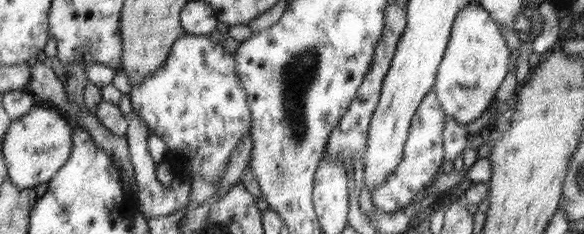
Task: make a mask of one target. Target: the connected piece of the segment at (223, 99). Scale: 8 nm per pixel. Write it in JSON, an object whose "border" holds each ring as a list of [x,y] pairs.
{"border":[[[186,34],[178,39],[172,45],[163,67],[150,73],[128,95],[133,111],[166,143],[168,153],[164,160],[170,163],[176,173],[185,175],[190,181],[196,176],[221,180],[232,151],[242,137],[249,135],[250,126],[253,125],[249,97],[239,83],[232,55],[224,49],[221,42],[214,43],[207,36]]]}

